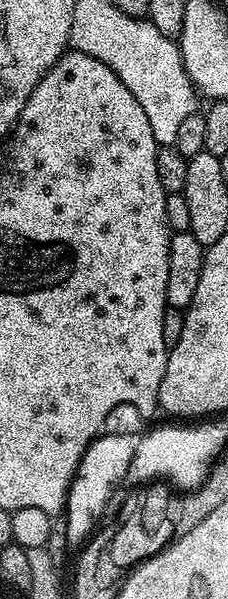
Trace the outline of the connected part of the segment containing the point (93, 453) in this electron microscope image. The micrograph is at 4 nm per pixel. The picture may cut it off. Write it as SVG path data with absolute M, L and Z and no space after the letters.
M139 432L106 434L99 435L91 442L85 456L82 457L74 480L71 481L70 491L67 493L67 505L65 507L67 542L73 548L84 545L96 529L97 525L95 524L102 516L117 484L126 479L129 464L132 463L142 438Z

